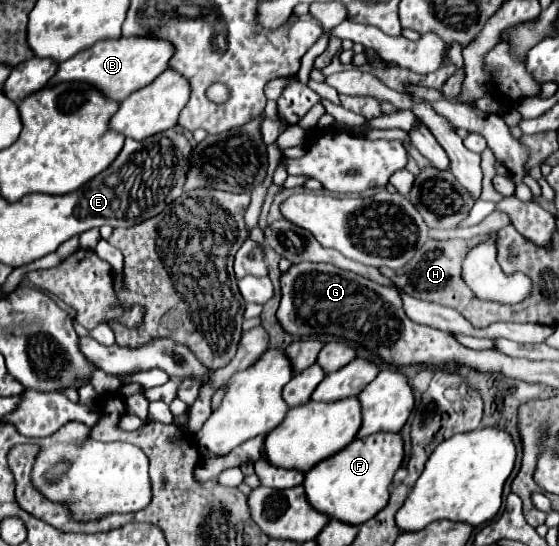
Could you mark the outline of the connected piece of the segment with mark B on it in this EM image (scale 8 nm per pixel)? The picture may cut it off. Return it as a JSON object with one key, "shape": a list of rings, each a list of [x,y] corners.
{"shape":[[[119,37],[97,41],[93,47],[77,53],[75,57],[63,61],[51,85],[63,81],[85,81],[95,85],[105,93],[105,97],[123,101],[133,91],[153,83],[163,71],[169,69],[169,59],[173,57],[175,47],[169,41],[161,41],[155,37]]]}

